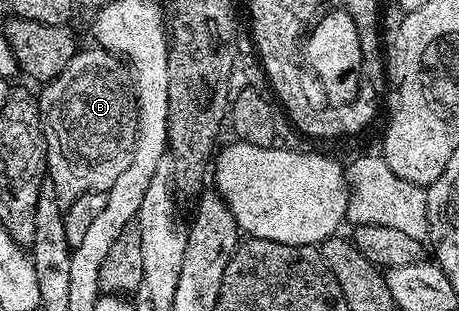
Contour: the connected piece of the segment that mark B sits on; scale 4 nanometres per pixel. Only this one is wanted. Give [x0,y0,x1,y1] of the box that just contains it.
[38,45,136,205]

